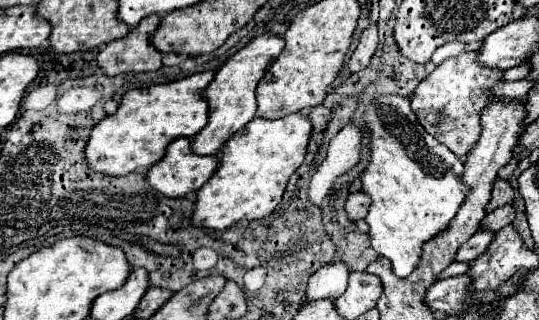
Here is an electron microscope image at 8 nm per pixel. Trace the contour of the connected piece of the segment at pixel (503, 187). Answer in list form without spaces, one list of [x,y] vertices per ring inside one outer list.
[[[496,179],[496,189],[492,189],[492,199],[490,199],[486,211],[494,211],[498,207],[510,205],[512,197],[514,197],[514,189],[510,187],[510,183],[504,179]]]

